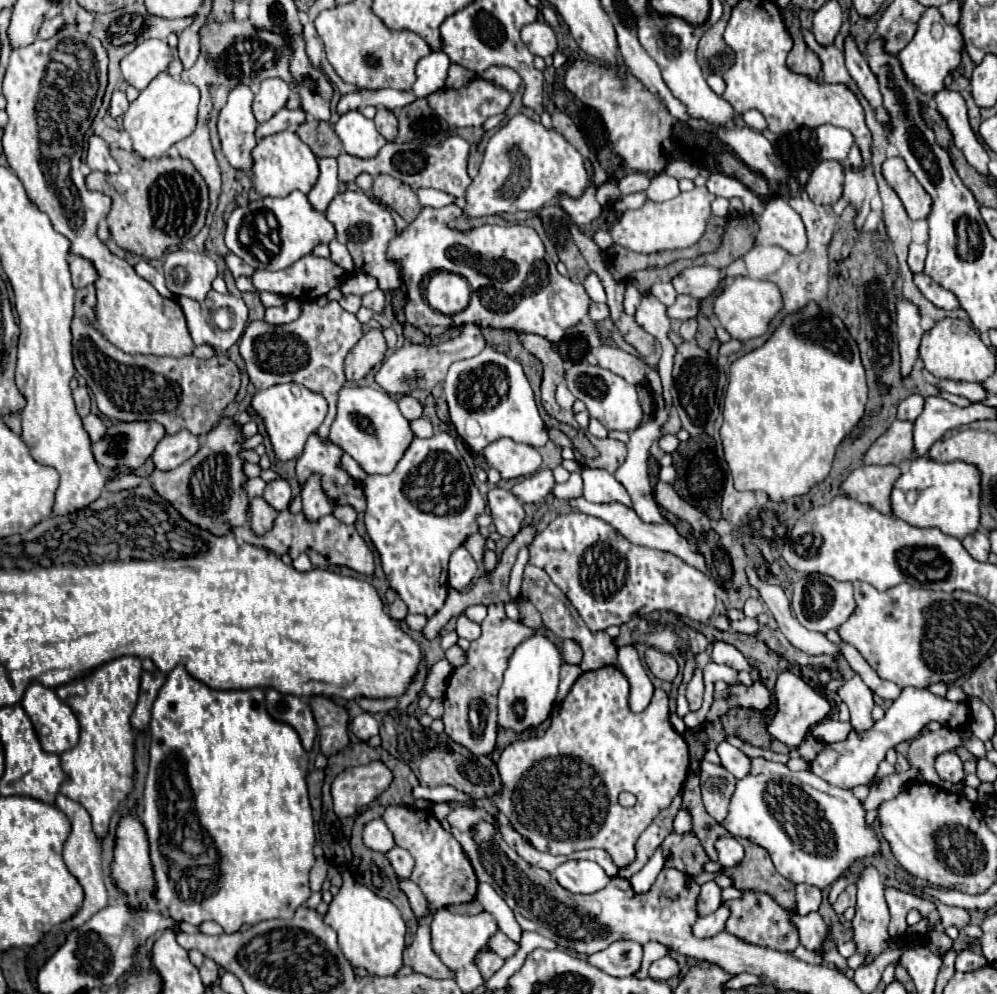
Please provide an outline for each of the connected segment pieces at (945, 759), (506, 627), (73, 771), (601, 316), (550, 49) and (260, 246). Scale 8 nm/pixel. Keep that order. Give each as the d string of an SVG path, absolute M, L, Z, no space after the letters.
M944 752L936 760L936 772L940 780L960 784L964 780L964 770L962 770L962 760L956 752Z
M492 604L488 608L488 616L482 622L482 636L470 644L466 652L466 662L458 666L444 694L444 726L446 734L454 738L458 744L466 746L474 754L492 754L496 746L496 728L498 728L498 712L496 712L496 696L502 686L502 674L510 660L510 652L514 652L516 644L526 640L538 630L524 626L522 622L512 622L504 614L504 604Z
M122 656L96 668L92 674L64 684L56 690L58 698L70 706L80 724L80 742L60 756L62 770L70 778L66 784L62 784L60 792L86 808L92 818L94 834L100 842L108 836L112 814L134 790L136 768L130 714L138 702L140 674L140 660Z
M590 304L590 308L588 308L588 318L590 318L592 322L606 320L606 318L608 318L608 308L606 308L606 304Z
M536 20L522 28L522 42L530 48L532 54L542 56L542 58L554 54L558 46L552 26L546 24L544 20Z
M294 190L284 198L260 198L238 206L228 218L226 246L254 270L282 270L310 254L314 246L328 244L334 236L334 226L326 220L326 214L316 210L304 192Z

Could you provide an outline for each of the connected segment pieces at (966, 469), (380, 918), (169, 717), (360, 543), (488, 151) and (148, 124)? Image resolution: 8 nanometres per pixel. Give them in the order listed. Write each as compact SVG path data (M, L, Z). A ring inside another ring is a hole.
M922 456L896 480L890 494L892 514L916 528L940 528L944 534L962 540L980 526L980 476L972 464L940 464Z
M344 872L344 884L328 908L326 924L336 930L338 946L354 968L364 968L372 976L394 976L402 968L406 924L400 910L390 900L354 882L350 872Z
M176 666L158 692L158 698L152 706L152 722L150 722L150 766L144 788L144 812L142 824L146 828L150 862L154 870L154 900L156 908L162 916L170 916L176 922L190 922L198 926L204 920L212 920L224 928L226 934L234 934L240 926L258 924L272 918L292 918L296 908L302 906L310 898L308 876L314 866L314 820L312 808L308 802L306 790L306 772L308 772L308 752L300 748L300 738L288 724L278 724L266 716L266 708L262 704L260 688L250 690L212 690L200 680L192 678L186 668Z
M282 510L282 512L278 512L278 518L274 520L272 528L264 536L258 536L256 532L252 532L246 526L232 528L230 532L234 532L236 538L240 538L242 542L250 542L254 546L264 546L264 548L268 548L280 556L288 554L288 556L292 556L292 560L304 552L304 554L308 554L308 558L312 560L312 564L316 568L348 566L360 574L372 574L374 572L374 556L372 556L370 548L366 546L366 542L358 536L358 532L352 524L350 526L342 524L334 516L324 516L318 522L308 522L308 520L304 520L302 514L294 516L288 510Z
M516 114L510 118L486 144L482 152L482 164L478 170L478 176L472 180L472 184L466 188L466 208L462 210L470 218L482 218L482 216L496 216L496 214L516 214L516 212L538 212L544 204L548 204L558 194L566 194L570 198L580 198L582 192L588 186L588 172L584 166L584 158L580 152L568 144L558 132L544 128L540 122Z
M162 72L140 92L140 96L130 104L124 114L124 130L130 134L134 150L142 158L160 158L172 144L184 140L194 132L196 114L198 114L200 92L194 84L172 78L168 72Z

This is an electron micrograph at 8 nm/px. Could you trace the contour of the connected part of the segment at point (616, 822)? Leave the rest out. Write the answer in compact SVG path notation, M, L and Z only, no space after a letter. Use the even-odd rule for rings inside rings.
M616 666L584 672L562 700L558 714L552 716L542 736L514 740L504 748L498 762L502 790L492 796L492 802L510 820L512 828L536 850L572 854L576 850L602 848L618 868L624 868L636 858L634 844L638 836L678 794L688 774L688 746L670 726L668 696L664 690L656 690L648 708L634 714L628 708L628 692L628 680ZM620 792L632 792L638 798L636 806L622 808L618 804Z

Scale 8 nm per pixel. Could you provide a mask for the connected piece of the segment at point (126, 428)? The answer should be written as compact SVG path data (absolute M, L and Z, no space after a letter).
M114 422L102 440L92 442L92 454L102 468L114 470L116 466L126 466L138 470L152 456L164 434L160 424Z

